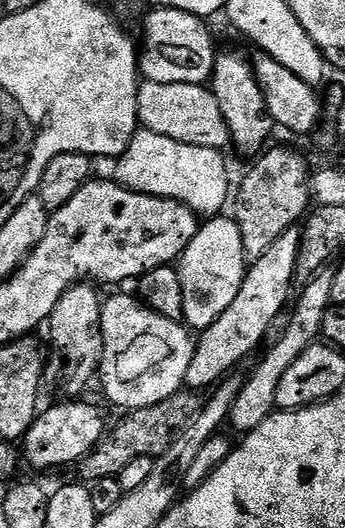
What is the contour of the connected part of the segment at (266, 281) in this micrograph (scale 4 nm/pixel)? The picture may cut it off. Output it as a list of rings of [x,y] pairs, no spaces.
[[[299,227],[286,230],[282,238],[278,238],[278,242],[274,242],[274,246],[266,250],[266,254],[251,261],[244,274],[242,290],[238,290],[238,298],[230,302],[230,307],[226,309],[226,314],[222,314],[222,318],[218,318],[209,328],[199,333],[200,340],[198,336],[192,349],[190,370],[186,370],[184,379],[189,389],[211,389],[221,383],[235,369],[232,368],[235,364],[242,363],[263,342],[268,327],[279,318],[284,303],[286,308],[293,295],[300,234]]]

